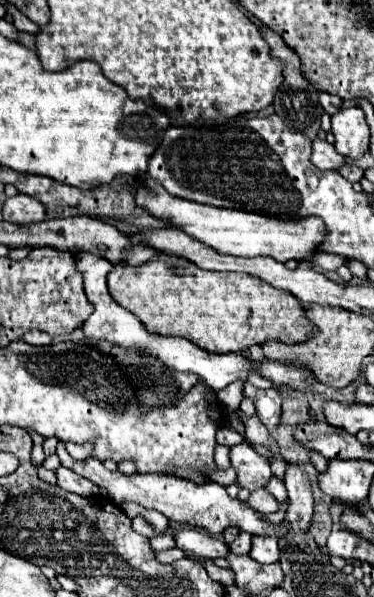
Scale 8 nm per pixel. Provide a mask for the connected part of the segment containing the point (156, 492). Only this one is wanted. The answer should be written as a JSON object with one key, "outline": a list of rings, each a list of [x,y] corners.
{"outline":[[[59,443],[57,445],[57,455],[61,459],[61,465],[79,473],[81,477],[87,477],[89,481],[93,481],[95,485],[103,487],[109,491],[109,497],[121,505],[125,501],[135,501],[143,507],[149,509],[157,509],[159,513],[163,513],[167,519],[173,521],[183,521],[183,523],[191,523],[197,527],[207,529],[213,535],[221,535],[227,527],[239,527],[239,531],[247,531],[251,535],[255,533],[273,533],[275,537],[285,535],[287,525],[273,525],[261,519],[261,513],[253,511],[247,503],[241,503],[239,499],[231,499],[225,491],[225,487],[217,485],[217,483],[207,483],[207,485],[195,485],[193,481],[175,477],[175,475],[165,475],[165,473],[133,473],[133,475],[125,475],[121,471],[109,471],[99,459],[89,457],[85,461],[75,461],[67,451],[65,445]]]}

